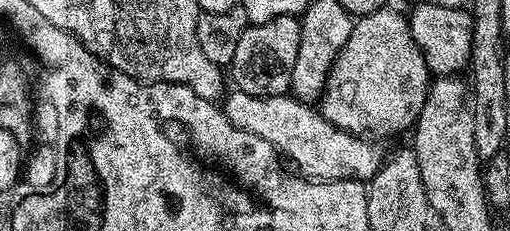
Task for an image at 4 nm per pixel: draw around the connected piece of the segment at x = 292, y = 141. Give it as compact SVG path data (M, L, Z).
M230 90L223 99L225 115L239 129L263 137L286 160L294 163L302 176L314 181L327 179L359 179L368 181L381 168L383 155L373 143L360 134L339 129L328 123L316 106L294 99L292 94L252 95L246 91Z

